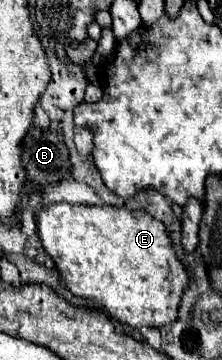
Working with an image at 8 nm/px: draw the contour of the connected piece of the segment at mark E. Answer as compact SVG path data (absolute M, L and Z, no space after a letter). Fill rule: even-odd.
M44 203L36 217L40 243L52 257L64 285L82 299L96 301L116 321L130 327L160 327L176 321L176 309L184 289L188 287L188 273L176 259L164 223L144 211L128 211L114 205L80 205L80 203Z

